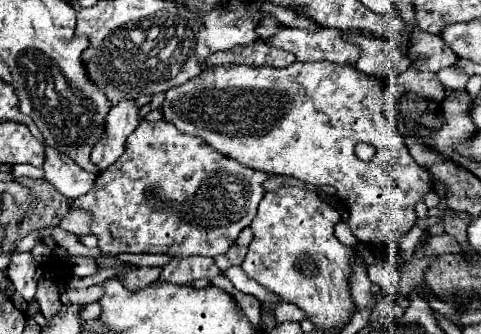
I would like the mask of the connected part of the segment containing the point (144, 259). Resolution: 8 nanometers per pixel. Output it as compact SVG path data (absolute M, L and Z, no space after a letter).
M126 254L126 256L118 256L118 258L132 262L136 266L166 266L170 260L164 254Z

